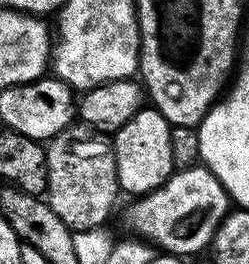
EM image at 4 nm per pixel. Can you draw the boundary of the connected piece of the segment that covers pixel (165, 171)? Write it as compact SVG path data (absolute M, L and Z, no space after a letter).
M142 107L111 138L112 150L116 156L118 183L125 194L133 193L139 199L146 193L152 193L162 187L172 176L172 160L170 159L170 135L172 126L166 118L151 107Z

